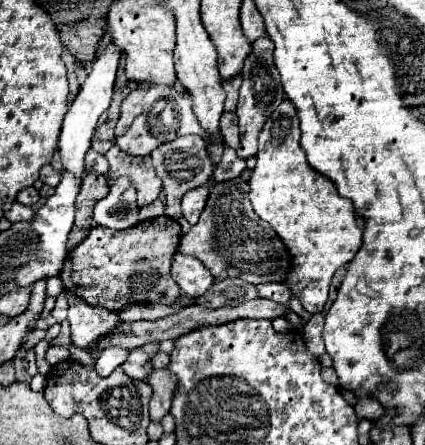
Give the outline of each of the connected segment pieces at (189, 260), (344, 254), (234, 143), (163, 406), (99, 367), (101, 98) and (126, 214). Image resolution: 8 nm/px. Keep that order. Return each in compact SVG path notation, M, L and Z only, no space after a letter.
M180 251L174 255L172 261L172 277L180 285L182 295L192 299L198 299L212 285L210 271L198 259L182 255Z
M288 99L282 101L282 105L270 115L270 119L266 121L266 125L260 133L256 167L250 177L250 201L252 201L256 215L278 233L278 237L282 239L282 243L288 249L292 269L284 282L290 288L292 295L300 299L302 307L308 313L322 311L324 303L328 299L332 275L336 273L338 267L350 263L362 245L362 229L356 225L356 213L354 213L354 205L350 203L350 199L340 197L334 183L308 165L306 155L300 147L298 113Z
M224 113L220 119L220 131L224 135L224 143L232 149L238 149L240 137L238 137L238 121L234 113Z
M164 369L162 373L152 373L148 383L154 389L154 395L150 401L150 419L160 421L170 411L172 397L174 397L174 391L178 387L178 379L174 377L172 371Z
M108 347L102 351L102 355L98 357L94 369L98 371L100 377L108 377L116 367L120 367L126 361L126 355L130 355L130 349L122 349L122 347Z
M110 41L104 47L104 51L98 55L98 59L94 61L92 73L82 83L82 87L80 87L80 91L76 95L76 101L70 105L70 109L68 109L66 117L64 117L58 151L60 151L60 159L62 159L62 165L64 165L64 171L70 171L70 173L74 173L78 177L84 173L84 155L90 149L90 141L92 141L96 123L98 123L100 115L110 107L120 57L122 57L122 51L118 51L118 47L114 47L114 43Z
M118 177L110 187L108 197L100 199L94 207L94 221L110 229L128 229L140 223L138 211L134 185L126 177Z

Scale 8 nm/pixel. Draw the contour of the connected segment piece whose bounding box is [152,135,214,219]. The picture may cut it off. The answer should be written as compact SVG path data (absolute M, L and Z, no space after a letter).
M188 135L188 137L178 137L170 143L164 143L160 145L158 149L152 151L152 163L154 163L154 169L158 173L158 177L162 179L164 183L164 195L166 195L166 209L164 213L172 219L178 219L178 203L180 199L184 197L186 191L194 189L194 187L200 187L204 185L212 173L214 173L214 165L208 157L208 151L206 151L206 141L198 135Z

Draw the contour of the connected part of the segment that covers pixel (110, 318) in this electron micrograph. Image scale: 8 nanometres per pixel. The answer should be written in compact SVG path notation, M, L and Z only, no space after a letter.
M64 291L70 309L68 309L68 323L72 329L72 345L78 349L90 349L92 343L98 343L106 335L110 335L118 323L118 313L102 307L86 305L84 299Z

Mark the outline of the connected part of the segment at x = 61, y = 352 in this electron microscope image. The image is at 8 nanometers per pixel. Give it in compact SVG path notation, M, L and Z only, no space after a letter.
M55 347L48 349L46 356L46 360L52 365L56 365L60 361L64 361L70 358L70 352L68 348L65 347Z

